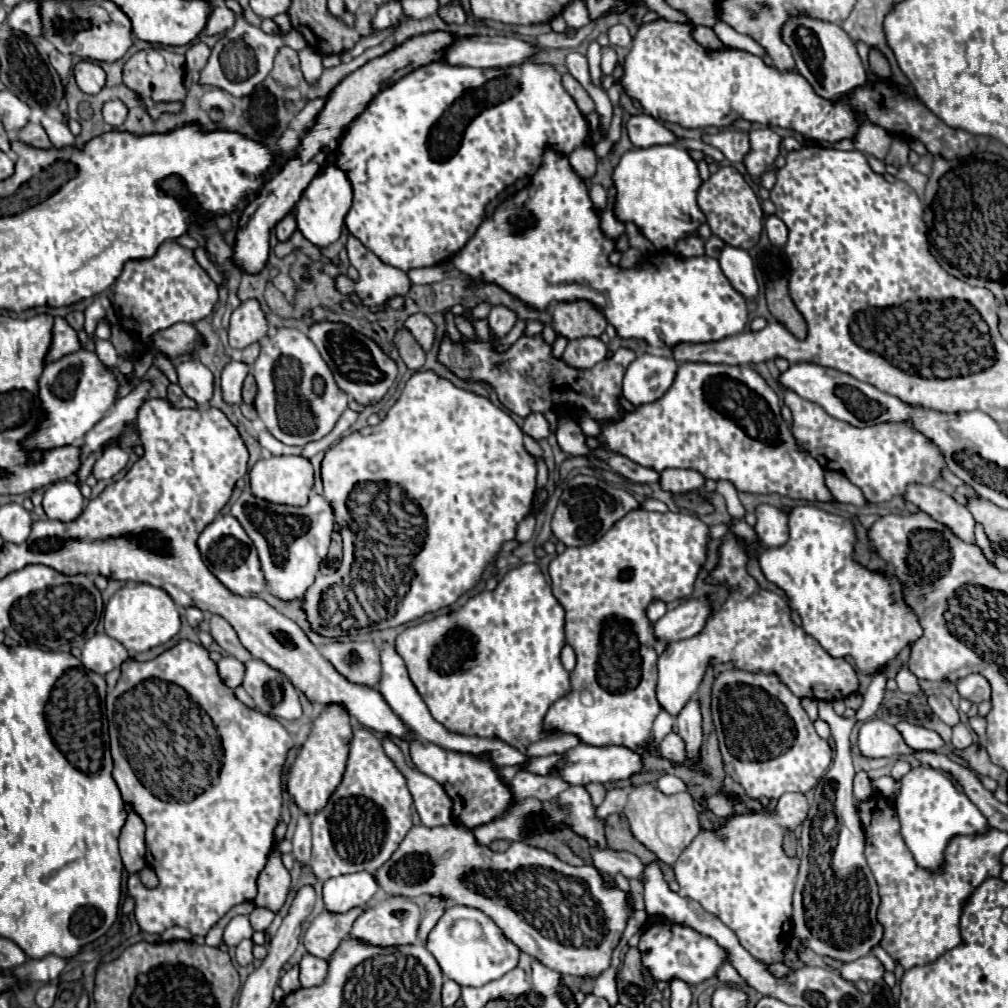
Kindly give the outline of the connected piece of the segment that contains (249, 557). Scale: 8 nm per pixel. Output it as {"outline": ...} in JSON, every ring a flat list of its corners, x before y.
{"outline":[[232,515,216,517,198,537,198,549,200,549,202,561,212,571,212,575,224,587,228,587,232,593,236,593,236,595,256,595,256,593,260,593,268,587,264,573,262,573,262,567,260,567,256,547,252,543,252,539,246,535,244,527,238,523,236,517,232,517]]}

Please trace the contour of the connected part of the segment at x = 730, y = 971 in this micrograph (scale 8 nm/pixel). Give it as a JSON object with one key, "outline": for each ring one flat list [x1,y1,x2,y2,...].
{"outline":[[726,963,726,965,718,971,718,979,720,979,722,983,726,983,726,985,740,985,740,987,748,987,748,983,738,975,738,971,736,971,730,963]]}

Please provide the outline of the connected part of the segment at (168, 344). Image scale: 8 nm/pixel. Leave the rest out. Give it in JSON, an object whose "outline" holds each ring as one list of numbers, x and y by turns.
{"outline":[[174,323,168,329,156,331,152,335,152,341,162,353,174,357,174,355,190,353,194,345,200,341,200,335,196,327,190,323]]}

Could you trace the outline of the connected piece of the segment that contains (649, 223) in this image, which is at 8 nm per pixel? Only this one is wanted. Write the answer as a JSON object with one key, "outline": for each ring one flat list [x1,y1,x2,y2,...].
{"outline":[[654,145,624,153,614,169,612,185,616,189,616,219,634,223,658,251,672,253,680,239,694,235,706,221,696,201,698,187,702,185,696,161,680,145]]}

